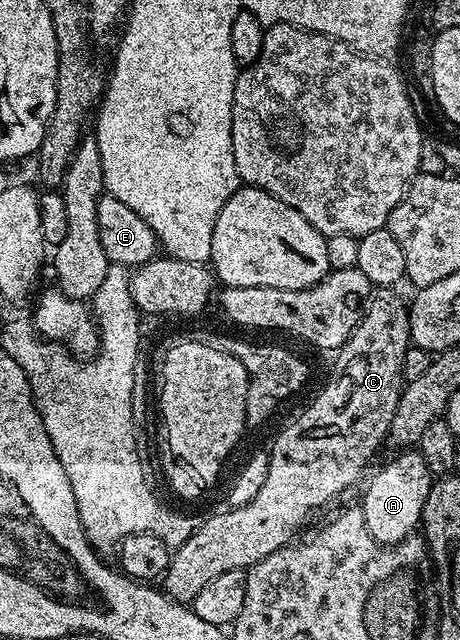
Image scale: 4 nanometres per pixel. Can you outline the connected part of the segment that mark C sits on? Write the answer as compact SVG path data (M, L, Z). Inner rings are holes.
M385 289L370 298L357 328L347 337L347 341L336 352L333 376L325 383L325 388L309 403L302 415L297 415L277 435L273 451L268 452L269 468L266 480L251 502L242 507L224 509L213 515L205 524L198 526L187 541L183 541L172 552L169 568L163 576L165 594L186 605L192 604L195 593L203 589L219 573L231 569L254 567L260 559L286 546L293 530L312 513L316 507L335 498L345 491L361 475L361 470L369 463L369 458L381 447L381 442L389 435L389 423L403 390L403 364L405 354L410 349L409 309L406 300Z

